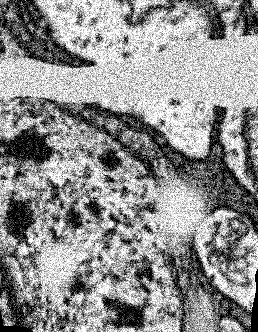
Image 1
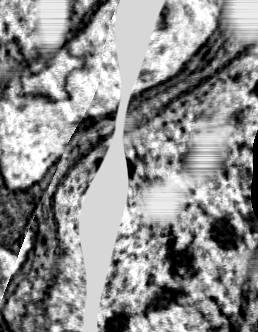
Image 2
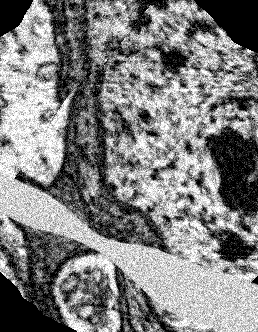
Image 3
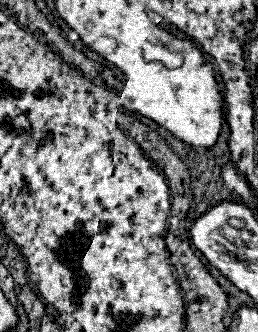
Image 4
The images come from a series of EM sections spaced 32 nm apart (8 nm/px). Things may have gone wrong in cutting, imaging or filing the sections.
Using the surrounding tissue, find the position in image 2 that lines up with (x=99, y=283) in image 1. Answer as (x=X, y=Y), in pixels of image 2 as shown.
(x=133, y=302)

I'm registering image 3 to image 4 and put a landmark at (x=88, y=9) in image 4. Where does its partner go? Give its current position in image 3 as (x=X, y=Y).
(x=28, y=39)

